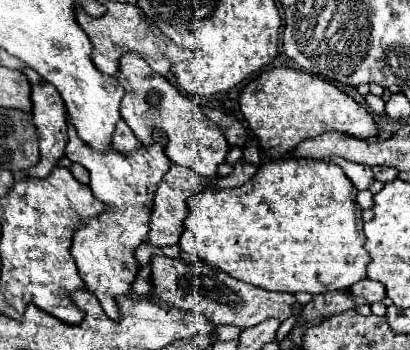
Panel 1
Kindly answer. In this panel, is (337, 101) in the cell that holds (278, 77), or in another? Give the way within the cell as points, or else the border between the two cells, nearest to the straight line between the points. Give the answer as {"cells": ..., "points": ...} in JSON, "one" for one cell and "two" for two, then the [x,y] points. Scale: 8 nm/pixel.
{"cells":"one","points":[[309,89]]}

